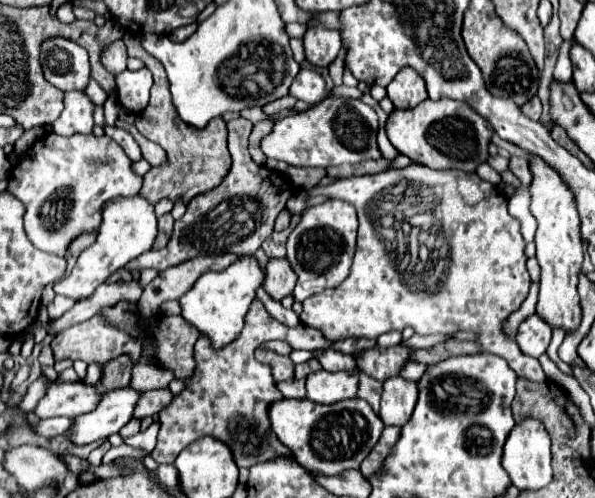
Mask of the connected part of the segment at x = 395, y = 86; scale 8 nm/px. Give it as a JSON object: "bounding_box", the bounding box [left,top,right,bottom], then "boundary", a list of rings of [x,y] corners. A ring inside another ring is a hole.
{"bounding_box":[386,69,428,109],"boundary":[[[402,69],[386,89],[396,109],[410,109],[428,99],[426,83],[414,69]]]}

